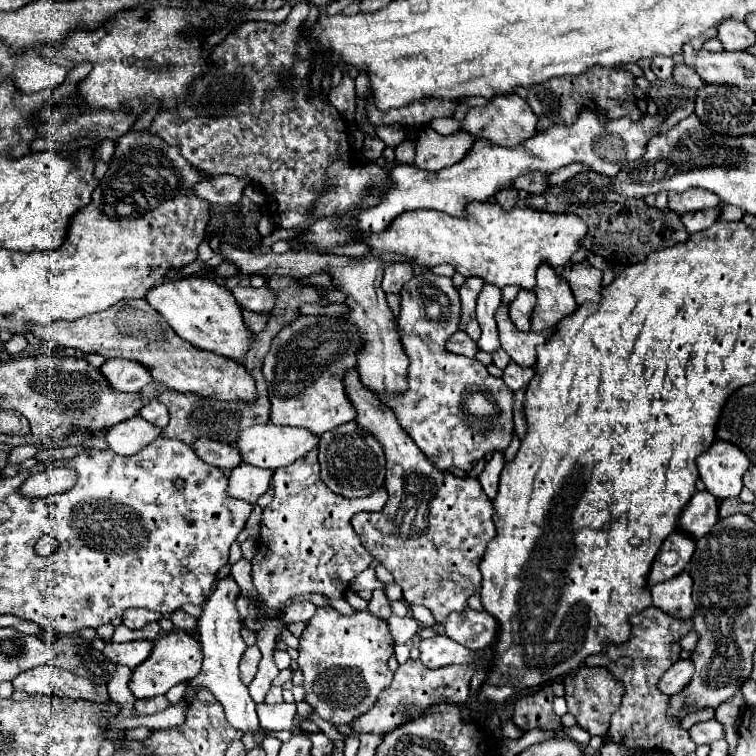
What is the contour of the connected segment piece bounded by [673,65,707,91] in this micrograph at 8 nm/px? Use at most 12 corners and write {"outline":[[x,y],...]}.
{"outline":[[677,65],[673,79],[683,89],[703,89],[707,83],[687,65]]}

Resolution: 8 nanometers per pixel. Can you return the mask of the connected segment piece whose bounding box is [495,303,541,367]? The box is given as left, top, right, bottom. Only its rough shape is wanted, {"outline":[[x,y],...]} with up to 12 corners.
{"outline":[[508,304],[495,313],[501,347],[517,365],[533,367],[541,335],[519,331]]}

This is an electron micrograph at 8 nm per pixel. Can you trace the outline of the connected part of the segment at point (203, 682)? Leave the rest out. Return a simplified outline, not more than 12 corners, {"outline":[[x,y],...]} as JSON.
{"outline":[[219,579],[199,617],[205,687],[241,733],[261,727],[239,661],[247,649],[235,609],[241,589]]}

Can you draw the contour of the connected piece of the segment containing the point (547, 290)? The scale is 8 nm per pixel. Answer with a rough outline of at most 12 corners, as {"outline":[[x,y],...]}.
{"outline":[[549,265],[537,269],[535,333],[553,335],[577,309],[569,283]]}

